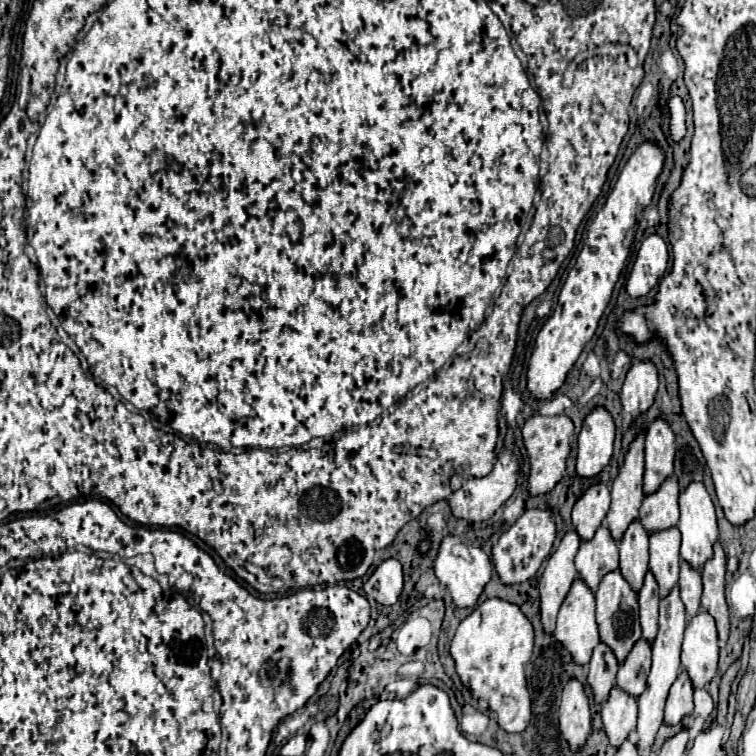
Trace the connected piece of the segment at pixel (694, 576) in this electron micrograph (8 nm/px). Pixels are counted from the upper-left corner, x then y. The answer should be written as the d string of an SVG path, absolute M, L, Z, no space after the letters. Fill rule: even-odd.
M686 560L680 562L680 598L686 606L686 616L692 618L694 614L700 612L700 596L702 596L702 574L696 568L690 568Z

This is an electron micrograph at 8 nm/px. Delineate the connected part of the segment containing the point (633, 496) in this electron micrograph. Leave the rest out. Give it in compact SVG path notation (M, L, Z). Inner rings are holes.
M642 430L634 438L634 442L630 442L624 464L620 466L620 472L612 482L612 504L606 514L606 524L614 540L620 540L628 524L638 518L638 508L644 498L644 436L646 432Z

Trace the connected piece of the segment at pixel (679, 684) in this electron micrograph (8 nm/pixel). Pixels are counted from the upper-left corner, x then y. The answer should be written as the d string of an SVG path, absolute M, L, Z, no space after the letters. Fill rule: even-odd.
M686 670L680 672L676 682L670 688L668 700L666 700L666 724L680 724L686 714L694 710L694 686L690 684L690 676L686 676Z

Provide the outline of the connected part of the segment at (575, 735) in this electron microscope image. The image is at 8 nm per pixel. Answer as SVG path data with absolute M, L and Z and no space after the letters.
M570 678L562 690L560 732L572 750L584 746L586 736L590 734L590 722L590 700L586 696L584 684L576 678Z

